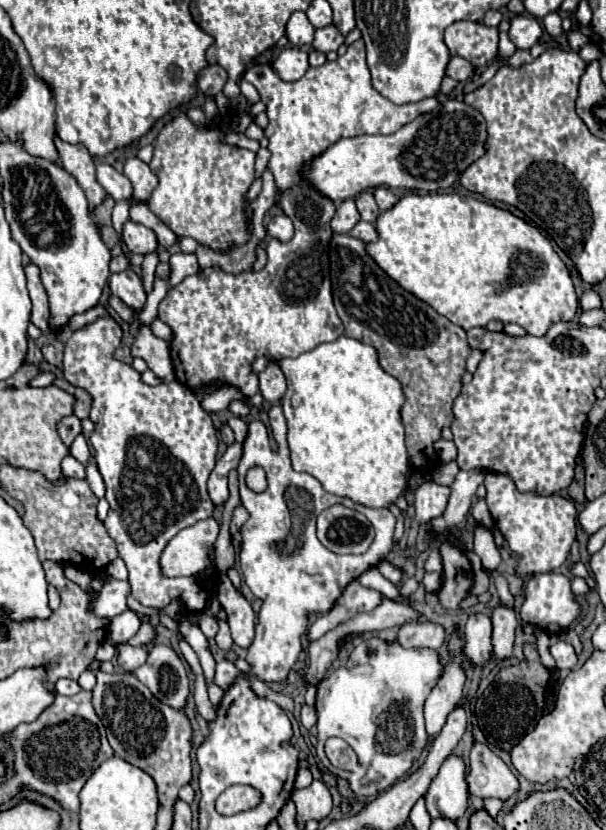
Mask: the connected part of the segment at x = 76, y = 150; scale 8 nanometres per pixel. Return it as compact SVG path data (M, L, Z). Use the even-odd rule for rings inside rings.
M56 137L54 143L56 143L56 149L60 153L62 167L66 171L70 171L70 175L76 177L78 185L84 189L84 193L88 197L90 211L94 211L94 207L98 207L106 197L106 191L96 181L94 159L90 157L90 153L84 145L70 145L70 143L60 141L60 137Z

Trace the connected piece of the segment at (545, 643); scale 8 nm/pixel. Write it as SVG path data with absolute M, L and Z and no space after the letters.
M542 631L536 637L536 649L538 649L538 653L540 653L542 663L544 663L548 669L556 669L556 661L554 661L554 659L552 659L552 655L550 655L550 645L559 639L560 636L552 635L545 631Z

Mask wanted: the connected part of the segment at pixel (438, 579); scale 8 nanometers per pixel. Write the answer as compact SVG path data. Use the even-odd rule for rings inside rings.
M426 573L424 579L422 579L422 585L424 585L426 593L438 591L440 585L442 585L442 573Z

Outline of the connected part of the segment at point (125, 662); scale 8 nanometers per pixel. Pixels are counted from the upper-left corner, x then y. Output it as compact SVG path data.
M118 645L118 665L124 671L134 671L142 663L146 663L148 653L142 647L132 647L132 645Z

